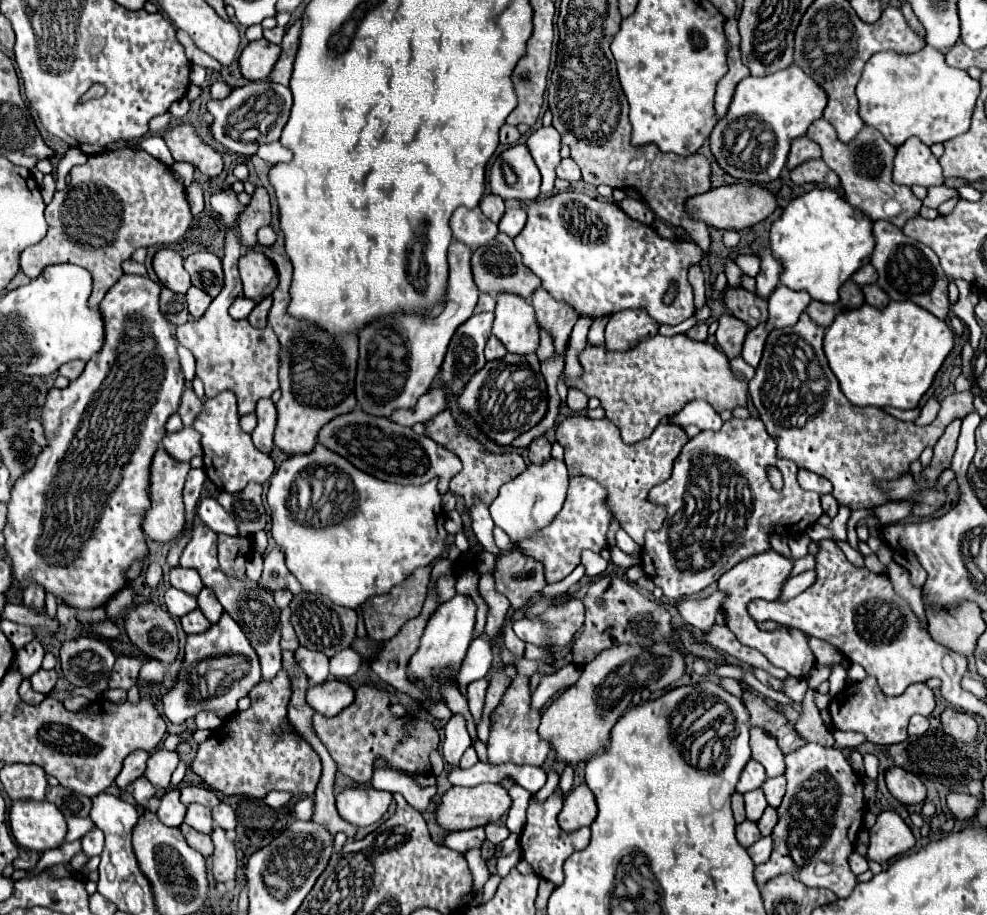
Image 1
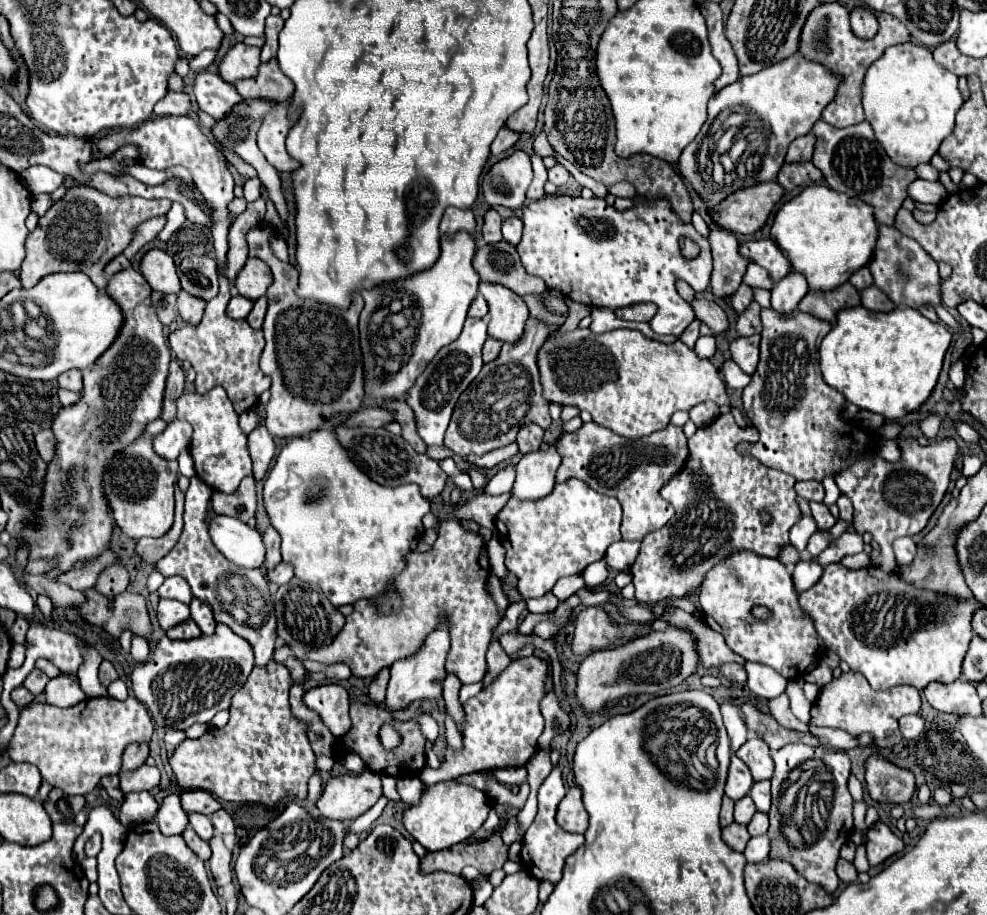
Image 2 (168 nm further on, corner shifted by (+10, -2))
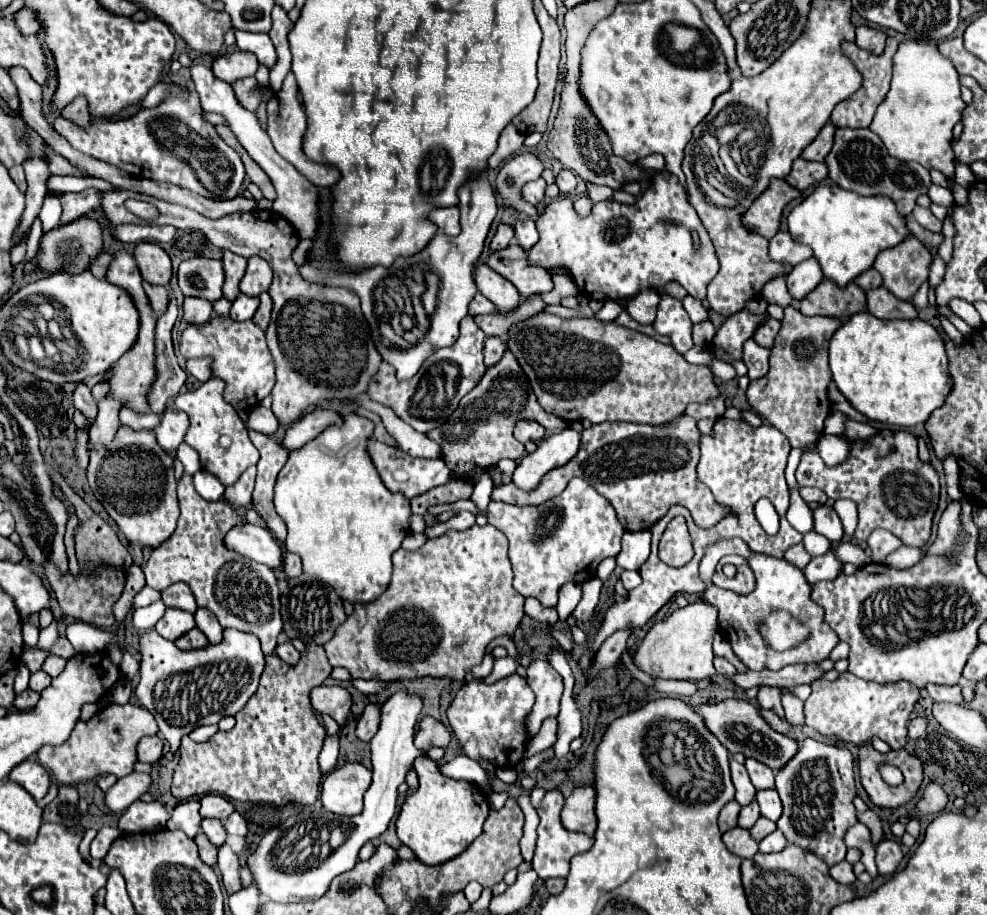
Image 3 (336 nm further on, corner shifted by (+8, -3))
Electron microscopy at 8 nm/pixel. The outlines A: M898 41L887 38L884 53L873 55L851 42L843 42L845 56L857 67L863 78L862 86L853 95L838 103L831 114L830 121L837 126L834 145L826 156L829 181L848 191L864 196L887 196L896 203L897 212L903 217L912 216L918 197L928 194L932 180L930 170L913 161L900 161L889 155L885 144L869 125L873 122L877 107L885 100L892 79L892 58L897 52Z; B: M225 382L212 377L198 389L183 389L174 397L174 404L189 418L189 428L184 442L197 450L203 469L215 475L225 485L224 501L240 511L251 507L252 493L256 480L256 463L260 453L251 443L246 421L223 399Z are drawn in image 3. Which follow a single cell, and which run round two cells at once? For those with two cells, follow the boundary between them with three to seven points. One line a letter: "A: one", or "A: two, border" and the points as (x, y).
A: two, border (838, 128), (853, 127), (868, 128)
B: two, border (255, 466), (249, 466), (226, 488)

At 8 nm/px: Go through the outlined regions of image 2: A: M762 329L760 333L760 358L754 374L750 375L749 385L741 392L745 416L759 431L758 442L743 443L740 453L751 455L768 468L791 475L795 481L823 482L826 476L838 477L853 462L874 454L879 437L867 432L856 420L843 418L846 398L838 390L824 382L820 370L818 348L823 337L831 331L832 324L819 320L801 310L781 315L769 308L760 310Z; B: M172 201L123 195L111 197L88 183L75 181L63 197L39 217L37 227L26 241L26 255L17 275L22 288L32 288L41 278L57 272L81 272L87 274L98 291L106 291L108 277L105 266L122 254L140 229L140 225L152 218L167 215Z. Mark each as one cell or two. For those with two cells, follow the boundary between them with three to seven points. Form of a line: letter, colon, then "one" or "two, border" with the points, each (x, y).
A: one
B: one

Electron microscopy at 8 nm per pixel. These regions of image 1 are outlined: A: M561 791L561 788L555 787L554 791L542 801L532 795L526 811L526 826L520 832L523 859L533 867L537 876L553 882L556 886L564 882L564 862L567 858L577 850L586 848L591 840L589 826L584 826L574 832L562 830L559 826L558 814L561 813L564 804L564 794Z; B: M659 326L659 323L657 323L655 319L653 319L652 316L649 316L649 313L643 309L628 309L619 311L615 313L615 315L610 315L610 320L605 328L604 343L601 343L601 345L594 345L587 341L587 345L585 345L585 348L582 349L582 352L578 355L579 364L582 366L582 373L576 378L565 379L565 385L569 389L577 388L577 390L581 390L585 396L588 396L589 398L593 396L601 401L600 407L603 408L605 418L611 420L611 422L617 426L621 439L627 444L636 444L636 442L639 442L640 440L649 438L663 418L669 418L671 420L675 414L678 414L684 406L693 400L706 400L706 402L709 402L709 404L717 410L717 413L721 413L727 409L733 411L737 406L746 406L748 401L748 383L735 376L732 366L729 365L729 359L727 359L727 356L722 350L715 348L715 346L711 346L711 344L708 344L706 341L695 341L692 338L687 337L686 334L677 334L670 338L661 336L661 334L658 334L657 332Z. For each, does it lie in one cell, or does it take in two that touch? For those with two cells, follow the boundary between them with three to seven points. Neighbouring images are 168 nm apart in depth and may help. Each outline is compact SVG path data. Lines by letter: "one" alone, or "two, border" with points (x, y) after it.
A: one
B: two, border (657, 334), (647, 335), (624, 350), (609, 349), (604, 343)

